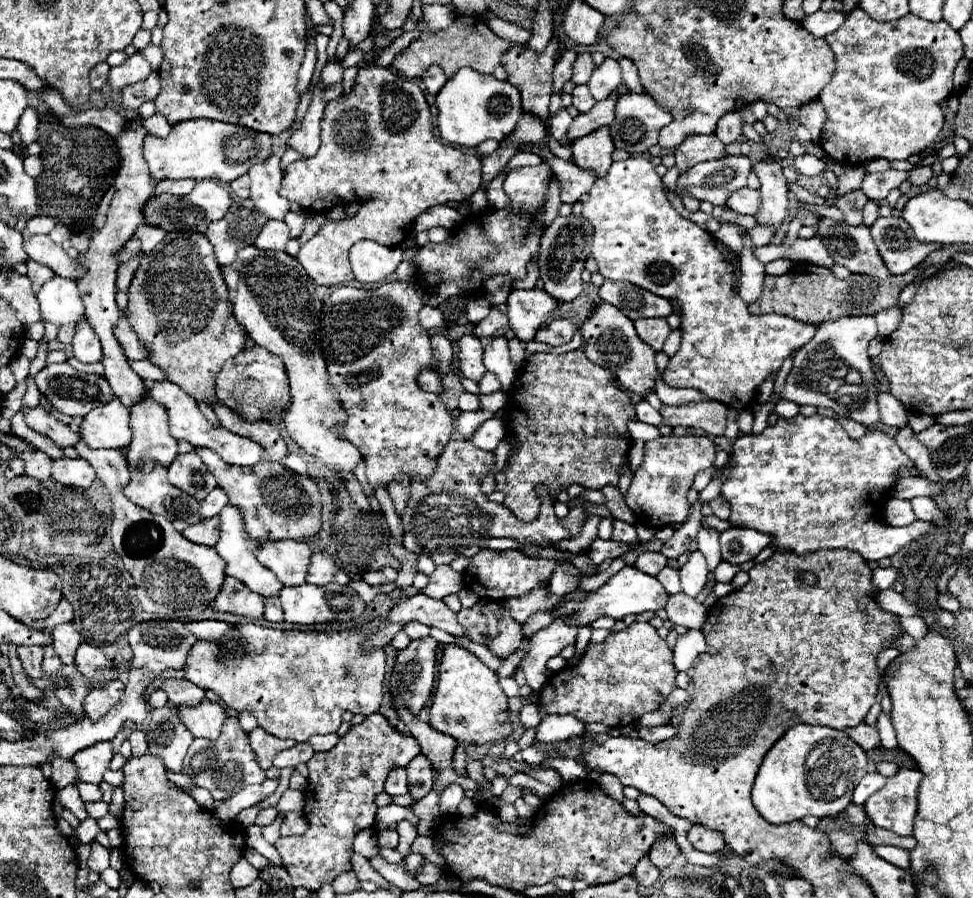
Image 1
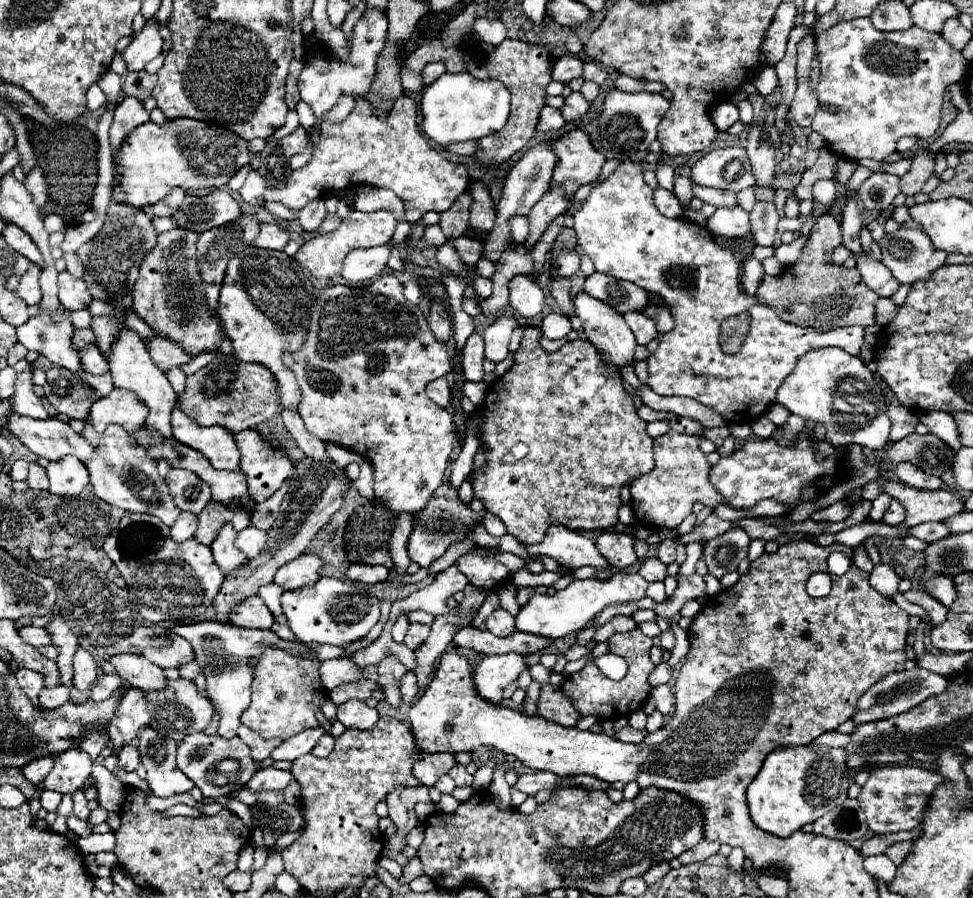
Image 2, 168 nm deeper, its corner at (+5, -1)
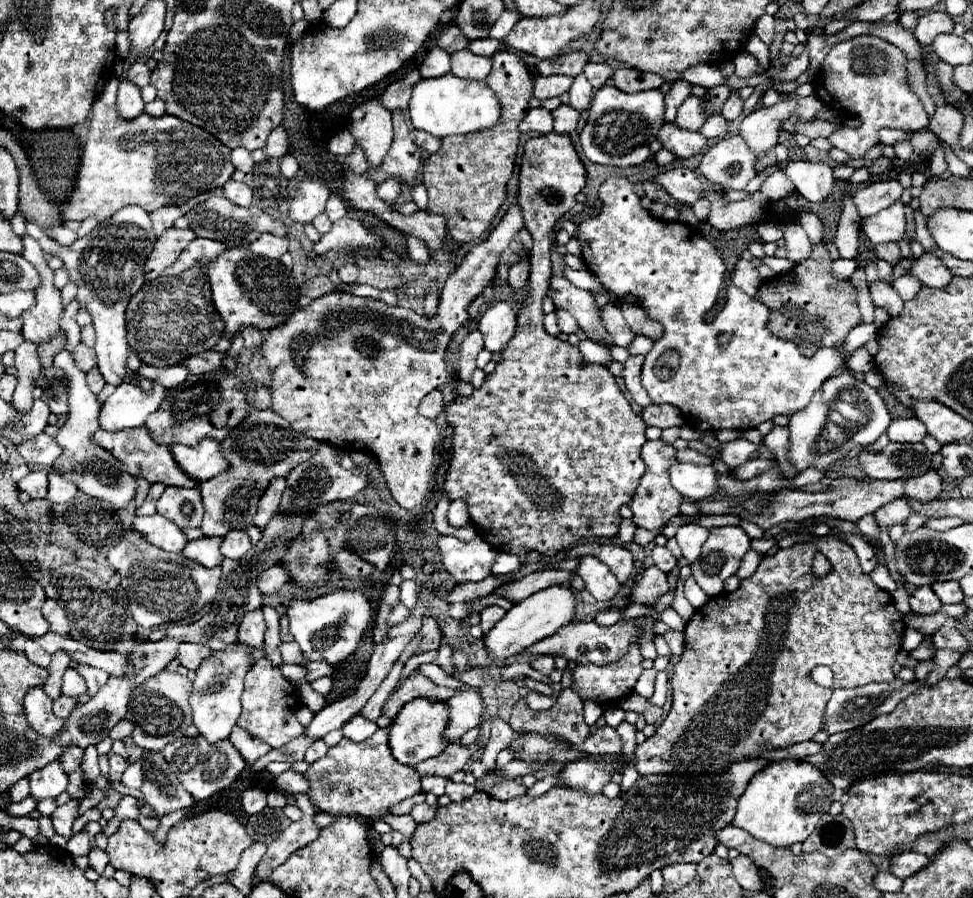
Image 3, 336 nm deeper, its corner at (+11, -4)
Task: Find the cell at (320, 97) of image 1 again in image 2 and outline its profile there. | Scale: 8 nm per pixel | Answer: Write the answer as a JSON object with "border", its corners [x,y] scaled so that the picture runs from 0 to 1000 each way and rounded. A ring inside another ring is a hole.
{"border":[[[378,9],[364,29],[362,40],[358,42],[360,60],[356,67],[343,65],[341,58],[331,49],[325,49],[319,58],[312,60],[312,76],[310,82],[306,85],[306,100],[308,109],[321,120],[325,131],[331,131],[331,127],[337,125],[351,105],[368,109],[380,100],[382,87],[386,85],[386,67],[397,51],[397,42],[399,42],[397,16],[388,9]]]}

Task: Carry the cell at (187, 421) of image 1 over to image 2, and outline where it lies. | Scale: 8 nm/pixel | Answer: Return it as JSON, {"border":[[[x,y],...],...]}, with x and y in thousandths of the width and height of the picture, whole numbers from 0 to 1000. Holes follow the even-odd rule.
{"border":[[[179,454],[177,481],[183,492],[210,506],[222,523],[245,523],[247,521],[247,501],[243,497],[240,483],[234,481],[232,477],[203,474],[185,454]]]}

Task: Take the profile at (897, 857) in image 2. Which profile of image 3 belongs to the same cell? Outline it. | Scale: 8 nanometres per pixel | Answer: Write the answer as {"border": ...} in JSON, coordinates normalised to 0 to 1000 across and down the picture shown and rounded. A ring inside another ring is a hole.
{"border":[[[923,950],[921,954],[917,954],[917,961],[915,961],[915,972],[925,977],[925,979],[931,979],[935,974],[939,974],[941,970],[946,970],[948,965],[954,963],[954,954],[952,952],[946,952],[946,950]]]}

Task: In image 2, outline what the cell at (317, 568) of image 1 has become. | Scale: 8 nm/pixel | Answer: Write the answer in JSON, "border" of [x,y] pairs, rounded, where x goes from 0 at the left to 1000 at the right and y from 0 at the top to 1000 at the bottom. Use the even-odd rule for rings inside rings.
{"border":[[[310,617],[304,624],[294,626],[286,633],[282,641],[282,650],[286,650],[290,657],[306,657],[319,650],[325,650],[329,644],[329,633],[333,626],[323,617]]]}

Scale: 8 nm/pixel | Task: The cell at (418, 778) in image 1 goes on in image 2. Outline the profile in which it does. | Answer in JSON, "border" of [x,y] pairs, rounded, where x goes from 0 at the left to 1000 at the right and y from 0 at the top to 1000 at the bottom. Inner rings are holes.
{"border":[[[434,837],[425,851],[425,864],[436,875],[444,875],[452,864],[460,862],[467,851],[469,851],[467,840],[438,840],[438,837]]]}

